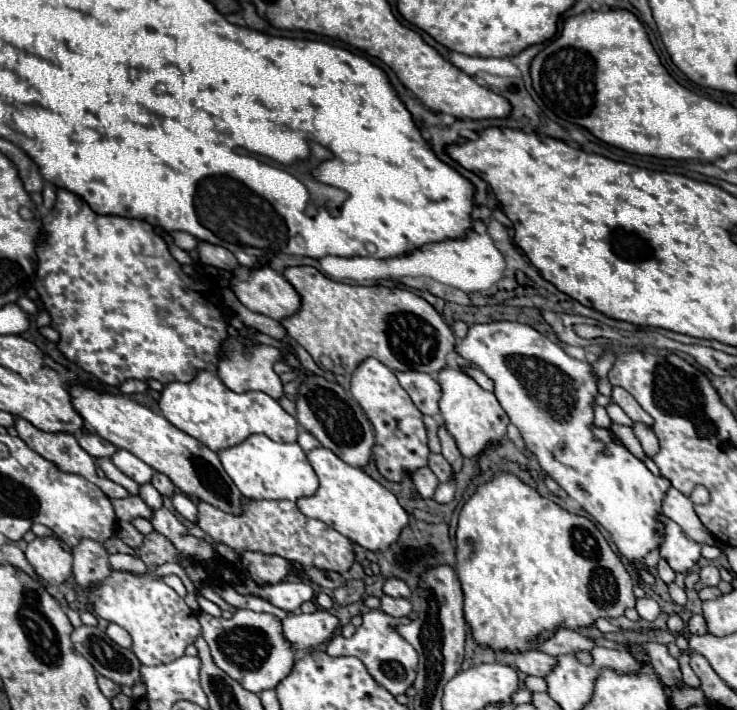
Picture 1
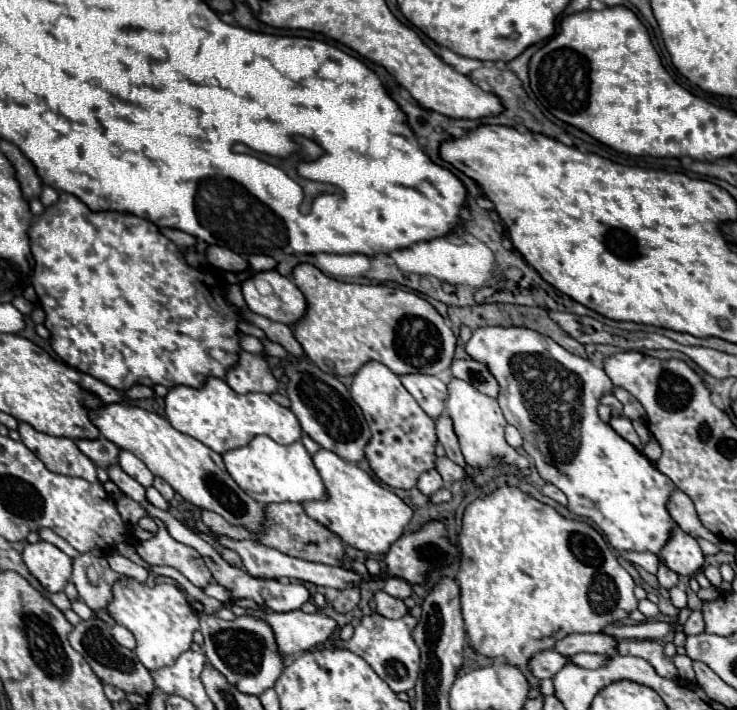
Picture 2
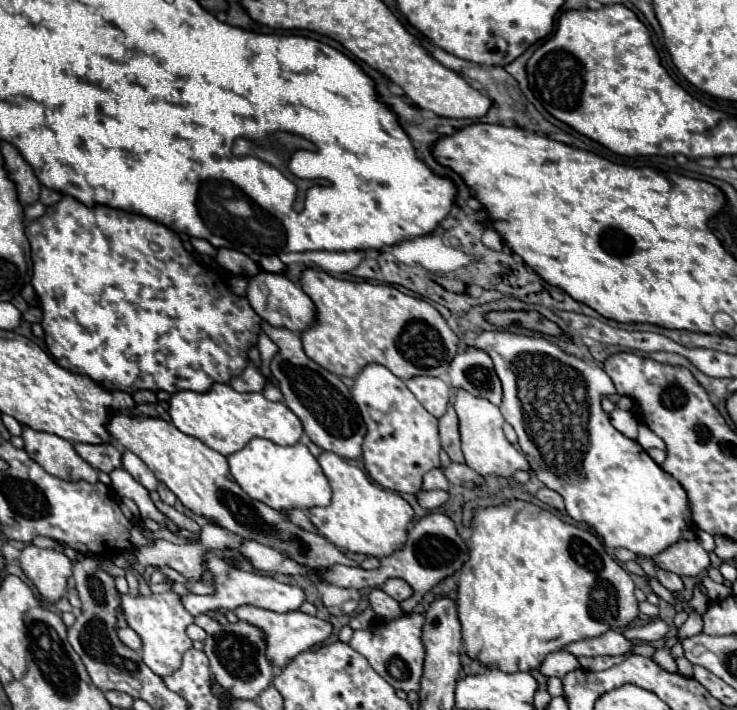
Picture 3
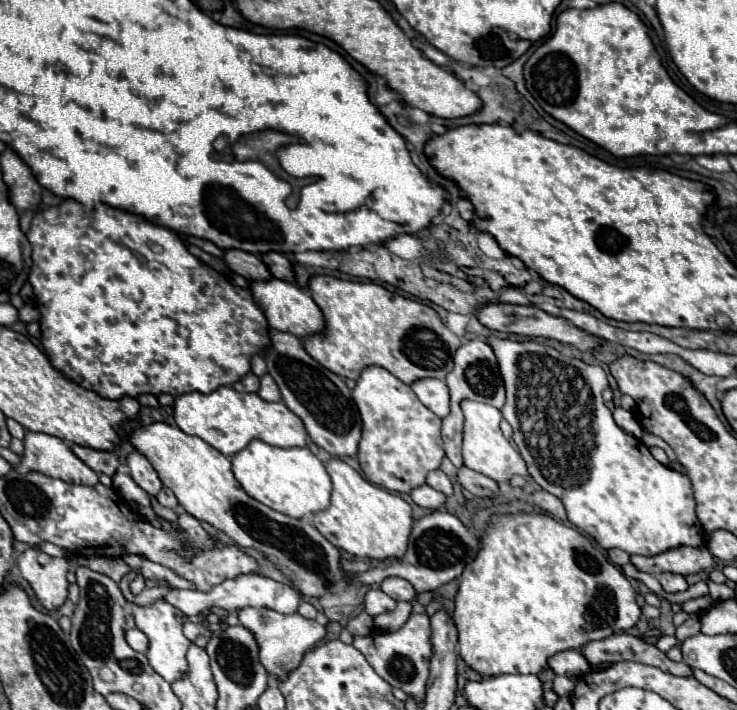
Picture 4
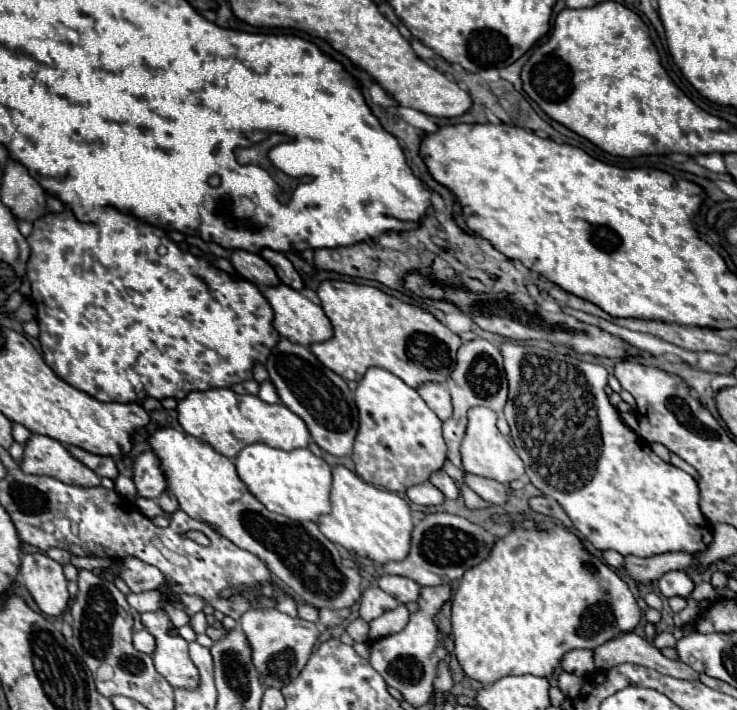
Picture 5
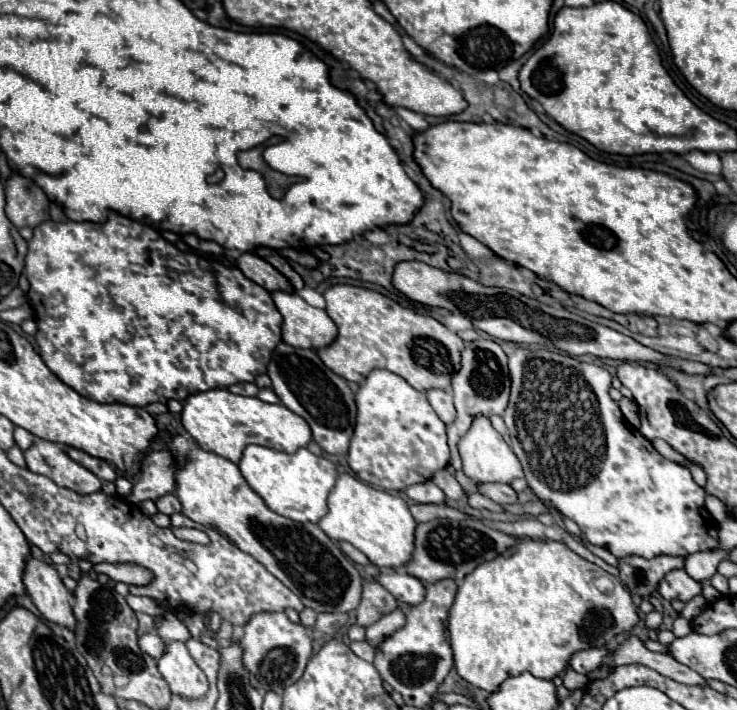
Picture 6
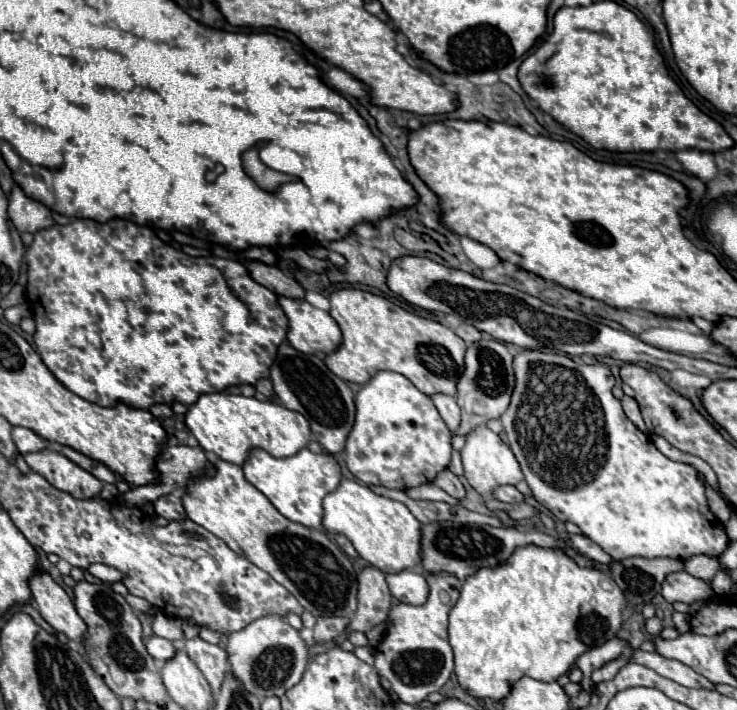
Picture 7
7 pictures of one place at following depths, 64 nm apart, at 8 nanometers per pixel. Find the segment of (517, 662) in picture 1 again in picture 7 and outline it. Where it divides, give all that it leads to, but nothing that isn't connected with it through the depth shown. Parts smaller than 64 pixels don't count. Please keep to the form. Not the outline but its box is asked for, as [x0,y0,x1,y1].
[576,638,626,676]

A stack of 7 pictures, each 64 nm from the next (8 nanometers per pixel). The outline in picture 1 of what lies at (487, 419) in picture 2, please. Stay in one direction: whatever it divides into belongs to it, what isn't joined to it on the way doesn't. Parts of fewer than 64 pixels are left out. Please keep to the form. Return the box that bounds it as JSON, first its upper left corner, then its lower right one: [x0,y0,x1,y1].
[436,366,510,458]

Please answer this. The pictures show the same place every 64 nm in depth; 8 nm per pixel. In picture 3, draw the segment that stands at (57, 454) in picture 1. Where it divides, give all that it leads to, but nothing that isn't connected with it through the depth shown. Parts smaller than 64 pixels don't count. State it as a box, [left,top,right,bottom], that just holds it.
[22,426,98,484]

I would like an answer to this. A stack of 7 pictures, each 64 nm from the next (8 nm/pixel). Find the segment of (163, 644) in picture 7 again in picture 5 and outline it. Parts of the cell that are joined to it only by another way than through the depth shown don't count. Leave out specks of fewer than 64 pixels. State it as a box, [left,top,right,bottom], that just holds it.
[132,630,154,654]

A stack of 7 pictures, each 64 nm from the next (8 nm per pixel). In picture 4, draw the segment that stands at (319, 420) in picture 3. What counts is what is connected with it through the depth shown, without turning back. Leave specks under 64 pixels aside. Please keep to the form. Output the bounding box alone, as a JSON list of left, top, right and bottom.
[264,330,362,458]

